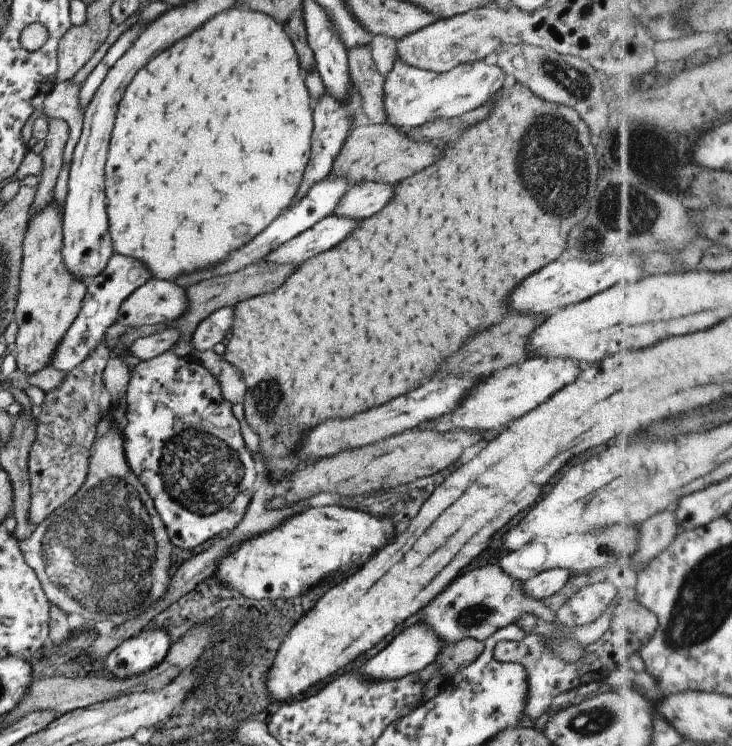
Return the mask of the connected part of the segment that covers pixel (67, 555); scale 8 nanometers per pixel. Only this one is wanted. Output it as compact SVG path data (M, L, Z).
M120 357L108 358L108 363L102 372L104 390L110 395L110 428L102 436L96 438L95 453L93 454L84 485L63 506L46 520L36 525L30 538L18 539L20 552L24 554L24 562L34 570L40 580L40 586L48 602L58 606L64 614L68 614L70 631L86 623L94 624L111 620L120 626L134 614L142 614L144 610L152 608L156 600L160 600L168 590L168 571L172 568L173 545L168 538L168 532L162 518L154 510L154 502L148 496L144 484L134 476L128 466L124 448L124 414L125 405L121 401L121 394L128 390L133 368L125 364Z

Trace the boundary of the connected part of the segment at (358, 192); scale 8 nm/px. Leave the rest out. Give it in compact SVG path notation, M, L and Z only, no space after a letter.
M356 182L350 190L340 198L333 216L344 216L344 218L366 218L376 214L382 206L388 204L392 198L392 192L396 190L396 184L382 184L382 182Z

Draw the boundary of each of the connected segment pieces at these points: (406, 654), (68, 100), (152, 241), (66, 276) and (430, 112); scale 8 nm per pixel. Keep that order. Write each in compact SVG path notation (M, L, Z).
M418 622L414 626L410 626L410 628L406 628L404 632L400 632L382 652L378 652L374 658L370 658L360 668L360 676L364 676L366 680L400 680L400 678L404 678L408 674L419 673L432 662L435 662L438 652L444 646L446 644L440 640L440 636L434 632L432 626Z
M72 80L57 83L40 102L44 108L44 118L60 118L70 126L62 158L63 167L72 162L75 147L81 136L84 112L80 106L80 86L74 84Z
M236 5L210 18L204 26L200 26L200 30L194 30L192 34L188 34L188 38L176 42L168 52L158 54L144 68L140 68L140 72L136 72L136 76L132 78L132 82L124 92L109 141L105 165L105 196L113 252L128 258L136 258L150 270L152 278L172 283L180 276L192 274L196 270L204 272L206 268L220 266L220 262L226 262L228 256L232 256L232 252L252 242L260 232L288 209L288 206L291 206L302 184L311 156L314 109L311 106L305 78L302 78L304 72L294 54L295 49L291 39L282 24L274 21L268 14Z
M52 200L46 210L42 208L29 221L23 242L19 292L14 304L18 336L11 350L17 369L27 374L50 367L52 354L56 354L60 340L76 321L87 292L86 282L72 276L62 262L62 216L63 209Z
M395 56L392 72L384 78L386 123L406 133L438 118L456 118L492 100L504 84L503 72L491 60L483 60L460 64L451 70L436 73L408 66Z

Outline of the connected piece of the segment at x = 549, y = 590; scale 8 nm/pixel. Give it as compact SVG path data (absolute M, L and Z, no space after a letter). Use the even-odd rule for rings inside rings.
M564 568L547 569L522 582L524 584L522 590L534 600L543 600L564 587L572 574L573 572Z

